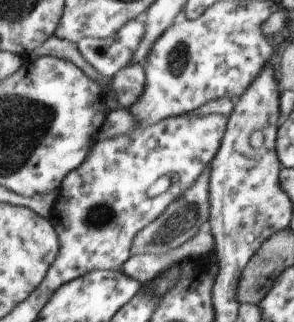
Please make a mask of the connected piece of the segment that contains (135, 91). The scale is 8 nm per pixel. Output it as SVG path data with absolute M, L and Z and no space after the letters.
M128 64L112 77L112 87L119 107L136 105L145 88L145 73L141 64Z

